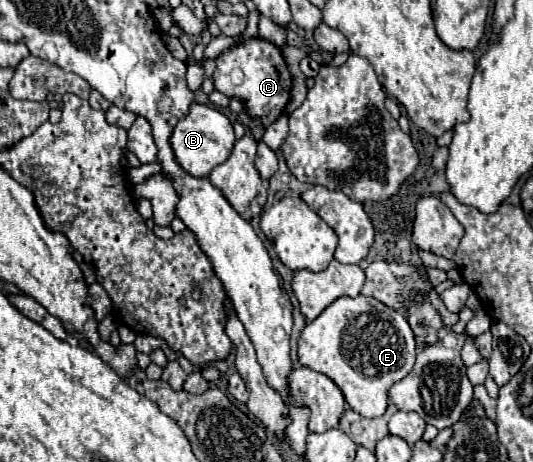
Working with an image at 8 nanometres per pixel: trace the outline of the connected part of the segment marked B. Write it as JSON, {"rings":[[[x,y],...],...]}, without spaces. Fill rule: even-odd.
{"rings":[[[193,103],[189,109],[189,115],[173,127],[169,143],[175,153],[175,161],[189,175],[201,179],[201,177],[209,177],[213,167],[225,163],[229,159],[233,145],[235,145],[235,133],[233,133],[231,121],[221,111],[217,111],[215,107],[209,107],[209,105]]]}

